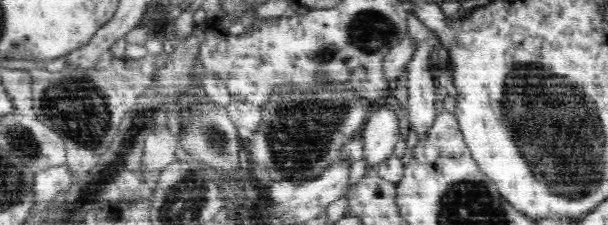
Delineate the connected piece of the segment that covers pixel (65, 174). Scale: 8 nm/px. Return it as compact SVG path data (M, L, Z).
M67 165L51 167L34 174L33 191L36 193L36 202L48 203L52 201L60 191L68 190L72 185L71 175Z

